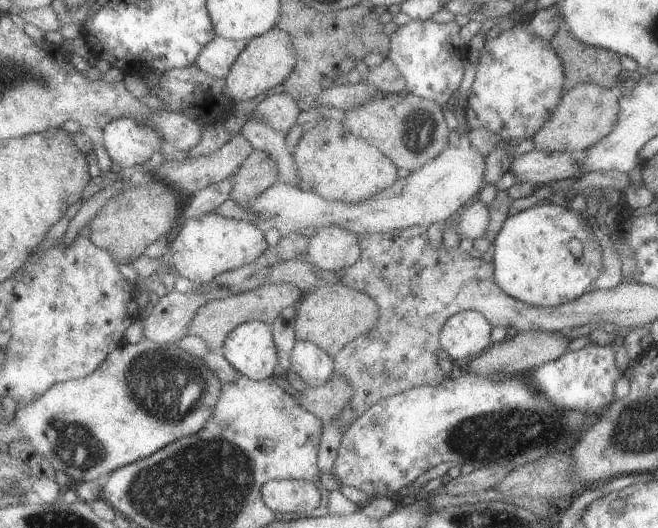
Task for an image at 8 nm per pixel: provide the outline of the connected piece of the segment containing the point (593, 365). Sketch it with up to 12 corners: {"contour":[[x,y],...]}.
{"contour":[[613,344],[563,352],[525,374],[553,405],[594,418],[623,377]]}

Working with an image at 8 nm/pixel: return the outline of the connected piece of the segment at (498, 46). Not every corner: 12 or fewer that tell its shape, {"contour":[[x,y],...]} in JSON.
{"contour":[[525,22],[486,40],[467,93],[483,127],[532,138],[565,92]]}

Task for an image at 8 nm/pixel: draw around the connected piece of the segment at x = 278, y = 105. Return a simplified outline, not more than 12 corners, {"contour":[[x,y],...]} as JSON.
{"contour":[[281,92],[261,101],[251,116],[287,132],[301,111]]}

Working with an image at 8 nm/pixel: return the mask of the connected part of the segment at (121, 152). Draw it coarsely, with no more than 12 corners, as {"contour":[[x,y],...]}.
{"contour":[[134,118],[112,120],[103,143],[121,168],[146,164],[164,139]]}

